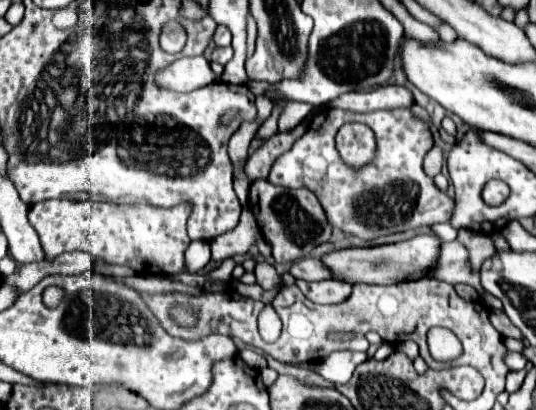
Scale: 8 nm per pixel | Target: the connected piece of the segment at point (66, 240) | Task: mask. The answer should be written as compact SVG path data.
M43 200L29 208L29 222L41 238L45 260L53 260L59 252L81 250L109 264L125 264L149 274L179 274L185 270L185 250L191 242L185 222L191 204L173 208L157 208L149 204L109 204L95 200Z

